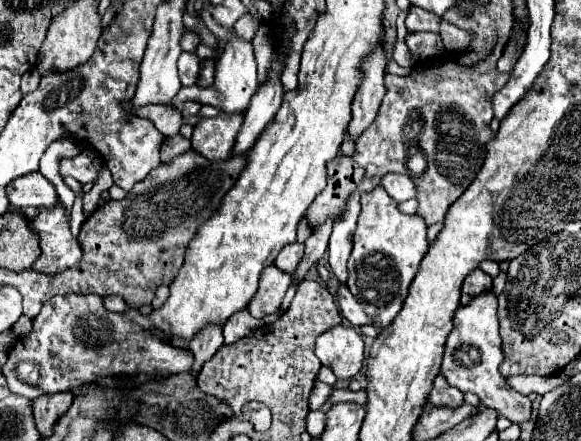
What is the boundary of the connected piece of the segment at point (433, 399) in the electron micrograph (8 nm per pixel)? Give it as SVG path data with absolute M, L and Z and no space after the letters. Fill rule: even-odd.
M437 375L437 379L433 381L433 389L429 393L429 403L437 405L437 407L459 407L463 405L463 393L457 391L455 387L449 387L445 383L443 375Z

